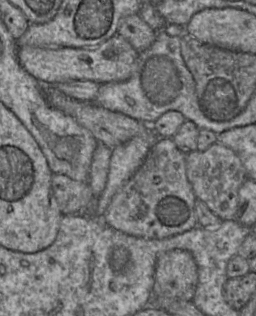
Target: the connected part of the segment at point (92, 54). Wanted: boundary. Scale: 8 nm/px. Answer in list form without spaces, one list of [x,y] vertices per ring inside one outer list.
[[[119,34],[96,47],[32,47],[18,46],[17,57],[20,65],[39,82],[56,84],[66,81],[93,81],[98,84],[124,82],[134,69],[139,52]]]

